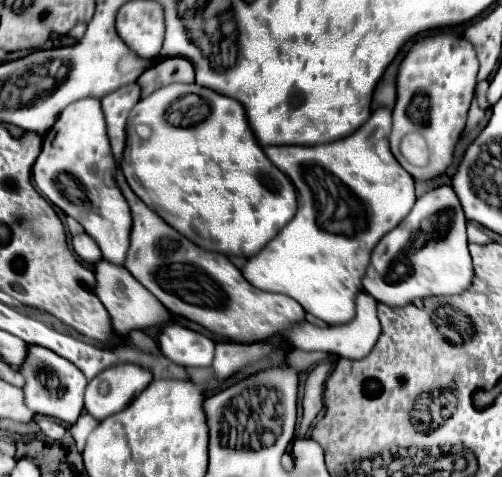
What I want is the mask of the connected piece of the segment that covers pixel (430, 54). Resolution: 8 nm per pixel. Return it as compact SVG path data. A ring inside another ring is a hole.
M433 33L419 39L407 57L399 65L397 75L397 103L393 109L393 131L391 131L391 151L401 167L415 181L429 181L447 171L453 161L455 143L465 129L467 109L473 99L477 83L479 61L475 49L469 41L457 33ZM407 133L419 133L429 145L429 165L419 169L409 165L401 153L399 143Z

